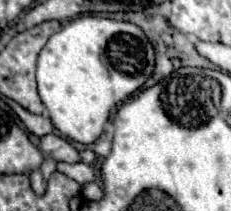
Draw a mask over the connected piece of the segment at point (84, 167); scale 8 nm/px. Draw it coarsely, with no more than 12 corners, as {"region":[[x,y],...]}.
{"region":[[62,164],[58,172],[70,176],[78,184],[96,180],[90,164]]}

